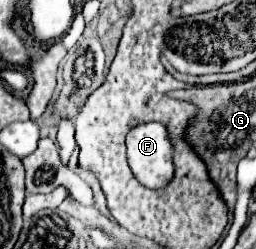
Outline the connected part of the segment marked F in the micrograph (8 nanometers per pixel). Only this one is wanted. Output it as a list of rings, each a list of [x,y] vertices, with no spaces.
[[[159,122],[139,124],[139,126],[131,128],[131,132],[127,134],[127,162],[129,162],[135,178],[151,190],[163,190],[173,180],[173,176],[175,176],[173,150],[175,148],[173,148],[173,142],[171,142],[171,136],[169,136],[165,124],[159,124]]]

